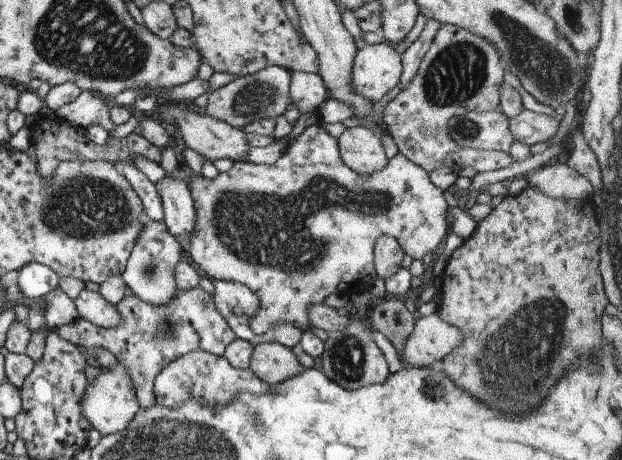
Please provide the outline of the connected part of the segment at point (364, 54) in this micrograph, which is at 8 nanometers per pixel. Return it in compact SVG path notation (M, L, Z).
M385 43L357 49L351 66L351 88L355 94L377 101L395 87L401 76L400 54Z

